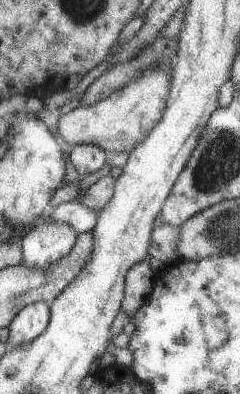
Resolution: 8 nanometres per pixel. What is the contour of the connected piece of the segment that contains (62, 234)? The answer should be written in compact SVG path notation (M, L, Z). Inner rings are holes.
M48 220L30 228L22 237L22 263L31 268L43 268L58 261L74 245L77 231L68 224Z

